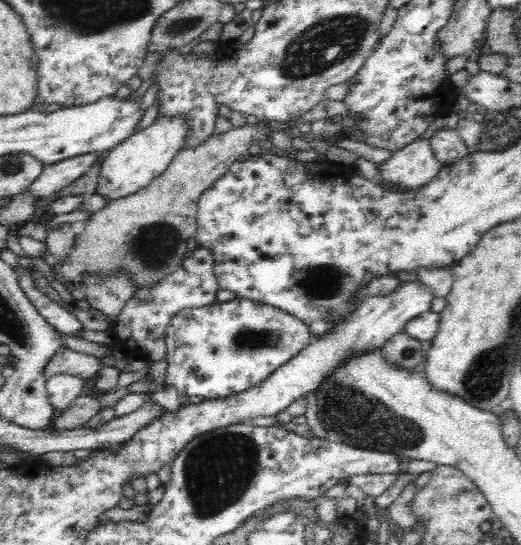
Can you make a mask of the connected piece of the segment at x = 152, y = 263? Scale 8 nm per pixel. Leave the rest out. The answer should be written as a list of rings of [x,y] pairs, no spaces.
[[[258,122],[255,125],[246,123],[226,133],[215,134],[197,148],[180,150],[164,173],[153,179],[150,185],[139,189],[131,196],[108,202],[100,211],[93,213],[84,221],[72,243],[68,261],[57,261],[52,265],[52,276],[66,289],[72,285],[83,284],[88,276],[109,278],[118,274],[126,274],[136,289],[151,288],[159,284],[168,274],[174,273],[186,258],[188,239],[194,237],[197,230],[197,203],[201,193],[218,177],[224,175],[230,165],[238,161],[240,155],[244,155],[250,146],[270,139],[271,133],[268,122]]]

